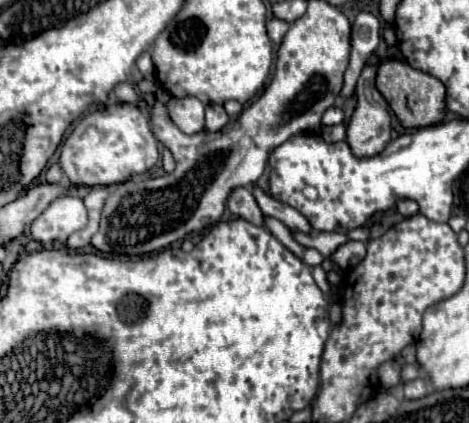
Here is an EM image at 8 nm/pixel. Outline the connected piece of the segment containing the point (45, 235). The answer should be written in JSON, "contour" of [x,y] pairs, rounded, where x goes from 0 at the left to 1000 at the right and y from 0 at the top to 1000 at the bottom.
{"contour":[[[130,463],[104,482],[104,492],[66,530],[66,558],[83,572],[113,577],[139,572],[156,548],[173,544],[186,525],[186,496],[164,463]]]}

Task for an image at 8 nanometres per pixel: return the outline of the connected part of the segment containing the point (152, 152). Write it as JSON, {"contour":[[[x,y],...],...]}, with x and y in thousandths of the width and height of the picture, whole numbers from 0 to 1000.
{"contour":[[[267,241],[228,251],[215,265],[181,274],[147,317],[130,350],[126,388],[160,440],[258,435],[279,416],[305,411],[339,378],[335,326],[322,312],[318,274]]]}

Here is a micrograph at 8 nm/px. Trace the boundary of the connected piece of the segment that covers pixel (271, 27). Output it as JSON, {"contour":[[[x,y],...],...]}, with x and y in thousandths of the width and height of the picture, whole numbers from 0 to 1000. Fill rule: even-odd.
{"contour":[[[578,43],[578,47],[569,52],[569,71],[574,71],[574,90],[578,90],[586,104],[595,104],[595,99],[603,95],[603,85],[612,80],[612,71],[616,71],[616,57],[612,57],[608,47]]]}

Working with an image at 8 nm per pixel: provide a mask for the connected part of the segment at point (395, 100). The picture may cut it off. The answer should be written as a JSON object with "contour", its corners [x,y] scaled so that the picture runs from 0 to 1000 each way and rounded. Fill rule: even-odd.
{"contour":[[[817,142],[804,170],[804,213],[821,227],[821,236],[834,246],[834,260],[851,279],[851,293],[859,303],[906,303],[936,293],[949,270],[949,199],[932,189],[932,236],[928,236],[928,184],[919,175],[906,175],[898,165],[876,161],[868,147],[851,142]]]}

